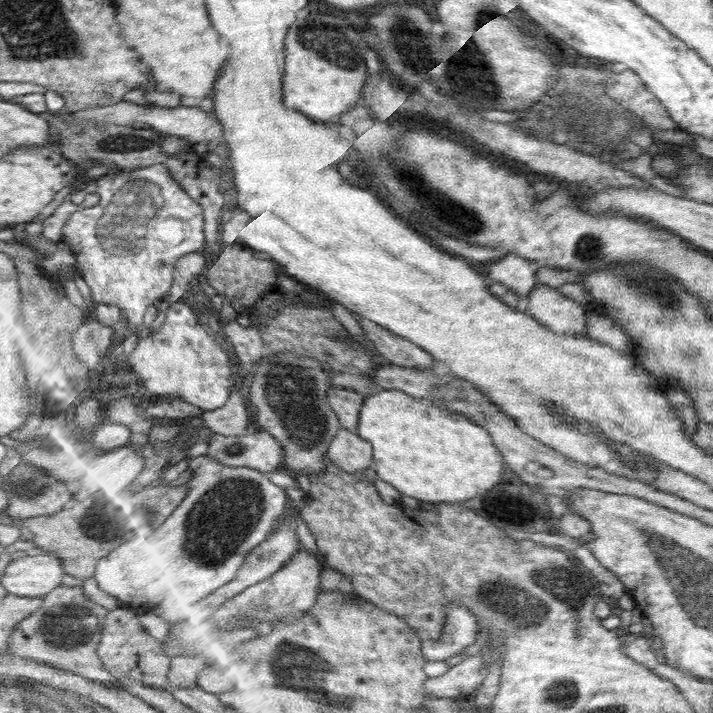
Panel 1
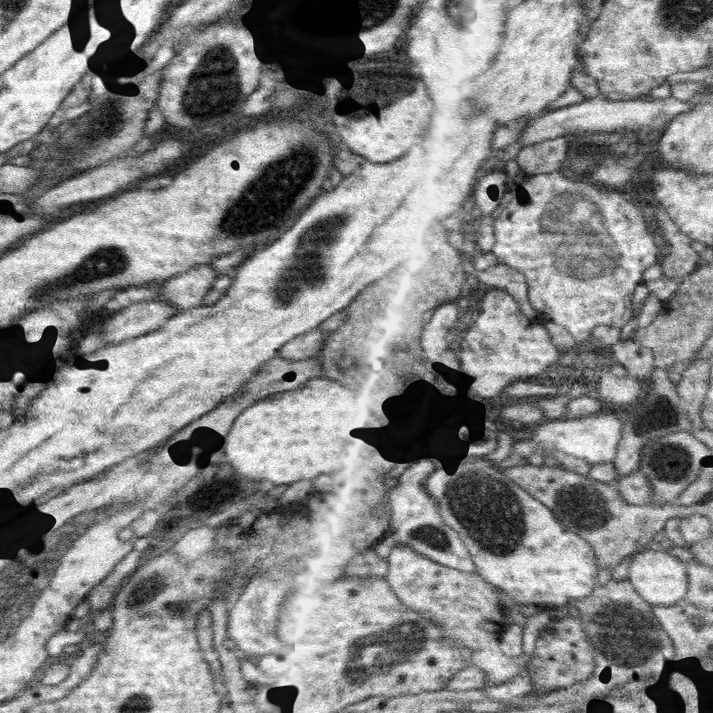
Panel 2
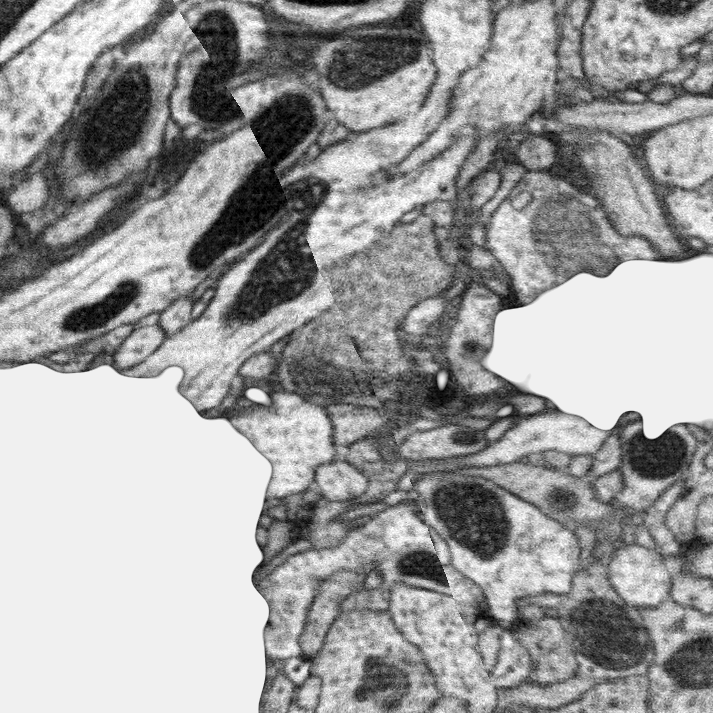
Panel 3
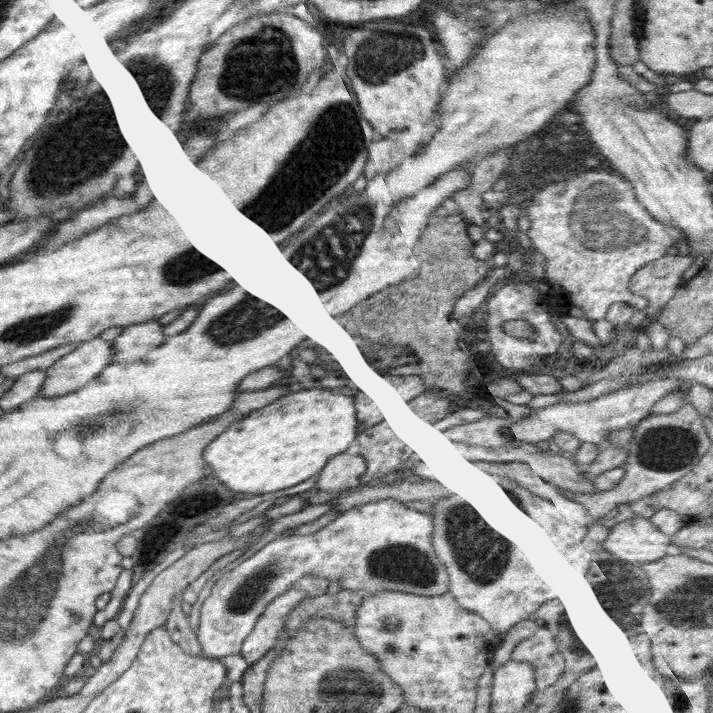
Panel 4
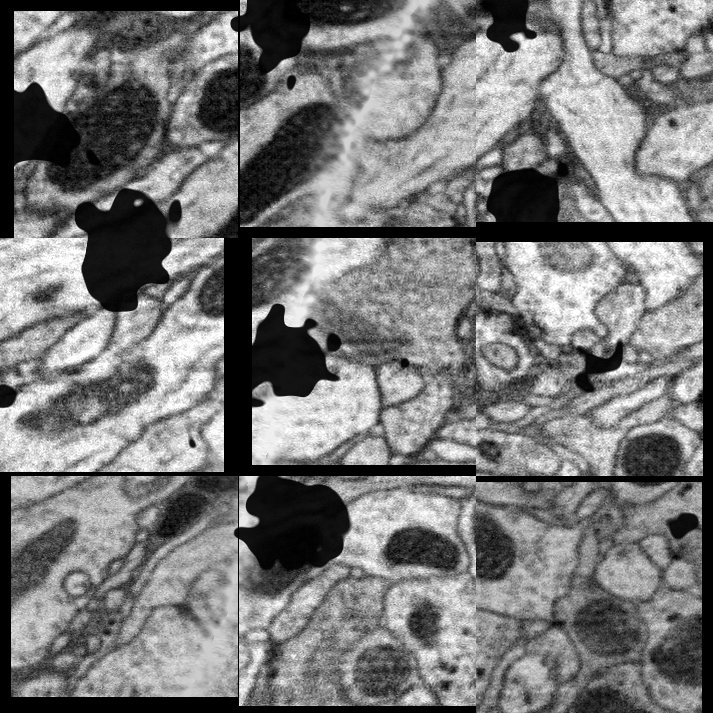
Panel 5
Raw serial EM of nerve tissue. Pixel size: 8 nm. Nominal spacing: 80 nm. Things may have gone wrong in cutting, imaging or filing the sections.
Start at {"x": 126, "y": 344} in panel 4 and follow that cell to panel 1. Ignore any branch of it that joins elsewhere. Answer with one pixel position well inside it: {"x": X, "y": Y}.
{"x": 512, "y": 273}

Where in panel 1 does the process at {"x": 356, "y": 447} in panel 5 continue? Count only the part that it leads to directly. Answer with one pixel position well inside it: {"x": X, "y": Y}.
{"x": 349, "y": 452}

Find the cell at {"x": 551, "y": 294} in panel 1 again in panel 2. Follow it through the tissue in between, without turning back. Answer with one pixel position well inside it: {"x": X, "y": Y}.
{"x": 145, "y": 317}

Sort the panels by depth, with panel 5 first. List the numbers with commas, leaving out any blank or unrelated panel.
5, 4, 3, 2, 1

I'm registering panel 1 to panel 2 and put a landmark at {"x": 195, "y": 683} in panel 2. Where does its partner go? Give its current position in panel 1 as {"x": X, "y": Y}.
{"x": 513, "y": 681}

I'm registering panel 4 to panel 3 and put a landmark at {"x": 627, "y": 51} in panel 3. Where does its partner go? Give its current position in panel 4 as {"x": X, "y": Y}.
{"x": 684, "y": 43}

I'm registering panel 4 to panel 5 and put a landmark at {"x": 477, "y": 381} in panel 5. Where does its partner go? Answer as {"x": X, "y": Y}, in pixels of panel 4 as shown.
{"x": 497, "y": 354}

